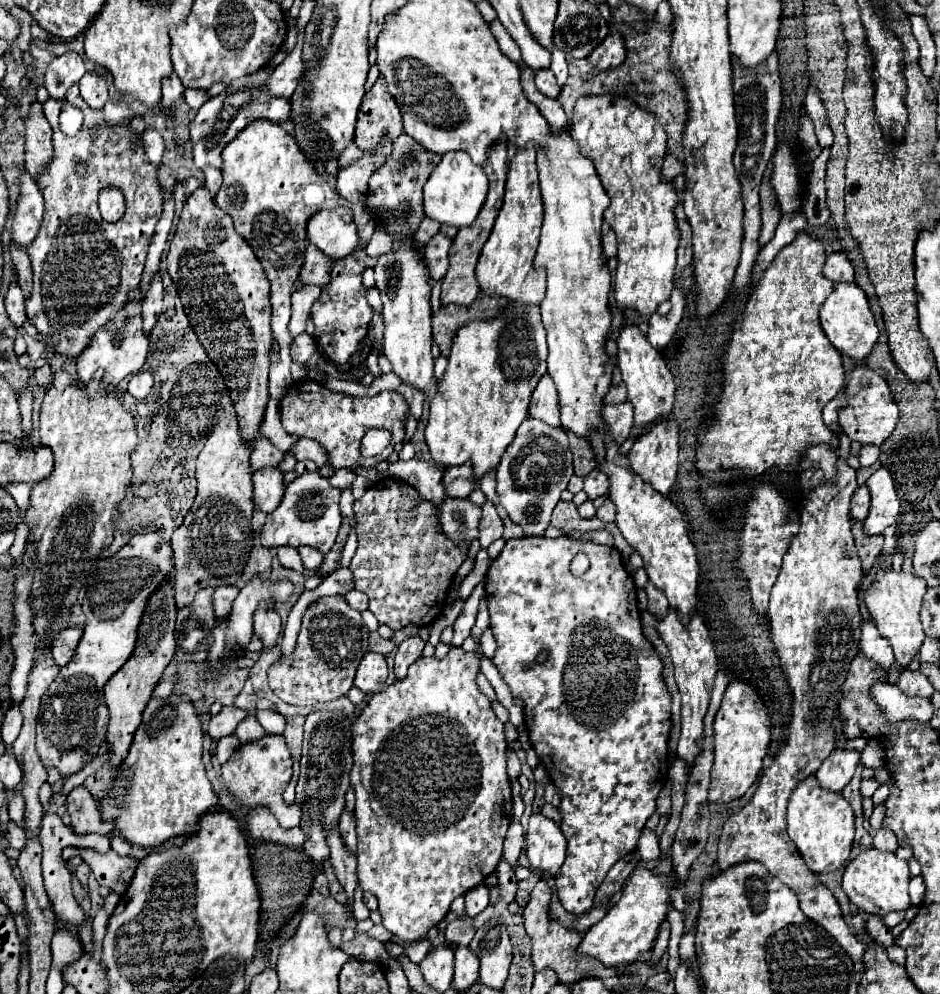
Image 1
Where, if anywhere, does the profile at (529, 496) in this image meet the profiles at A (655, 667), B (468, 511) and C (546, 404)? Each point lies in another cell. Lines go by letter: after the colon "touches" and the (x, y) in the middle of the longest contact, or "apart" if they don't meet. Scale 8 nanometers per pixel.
A: touches (533, 536)
B: apart
C: touches (544, 422)

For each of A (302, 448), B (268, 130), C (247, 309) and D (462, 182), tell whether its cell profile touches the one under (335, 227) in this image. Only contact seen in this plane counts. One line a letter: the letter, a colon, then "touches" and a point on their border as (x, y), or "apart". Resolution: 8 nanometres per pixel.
A: apart
B: touches (332, 208)
C: apart
D: apart

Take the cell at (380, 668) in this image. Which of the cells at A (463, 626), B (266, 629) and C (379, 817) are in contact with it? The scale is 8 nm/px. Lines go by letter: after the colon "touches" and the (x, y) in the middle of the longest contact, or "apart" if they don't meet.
A: apart
B: apart
C: touches (377, 692)

